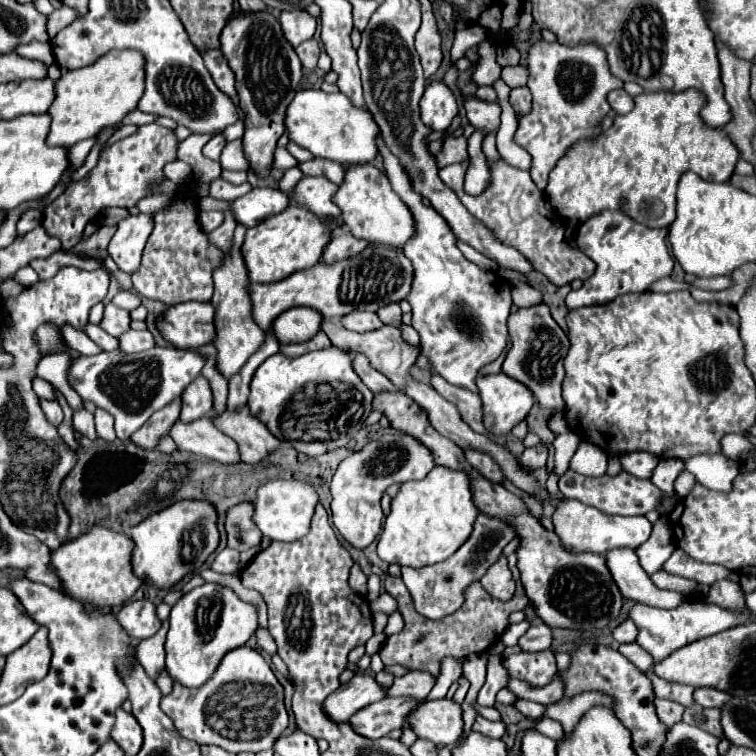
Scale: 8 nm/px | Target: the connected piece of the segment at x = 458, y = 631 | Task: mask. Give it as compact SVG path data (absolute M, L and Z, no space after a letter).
M510 554L508 556L508 566L510 566L510 570L514 574L514 580L518 584L518 594L514 594L510 600L502 602L502 600L492 598L490 594L484 594L484 588L480 586L480 582L474 582L468 588L468 594L464 596L466 598L464 606L460 610L456 610L452 616L442 618L442 620L430 620L430 618L420 616L412 606L412 598L408 598L408 590L406 590L402 578L388 576L384 586L386 586L386 592L398 602L398 610L404 618L404 628L402 628L400 634L394 634L394 636L386 638L382 650L378 652L384 666L400 664L410 672L412 670L424 670L424 672L432 674L434 678L438 678L442 658L446 658L446 656L466 658L470 654L486 652L492 644L496 644L500 640L502 632L508 626L508 616L516 610L524 610L526 604L528 604L528 596L524 594L524 586L520 582L520 572L516 568L516 562L518 562L516 554Z

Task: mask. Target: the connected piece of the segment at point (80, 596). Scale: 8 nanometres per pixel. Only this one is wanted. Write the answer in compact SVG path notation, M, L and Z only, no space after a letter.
M92 526L78 538L66 540L58 550L52 552L52 564L62 582L62 590L72 594L74 600L104 608L126 604L126 600L130 600L144 584L144 580L132 572L132 546L130 536L104 526Z

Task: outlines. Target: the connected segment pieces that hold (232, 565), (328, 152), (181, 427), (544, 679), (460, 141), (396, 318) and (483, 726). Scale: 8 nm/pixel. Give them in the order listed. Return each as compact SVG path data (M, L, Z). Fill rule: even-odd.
M224 548L216 560L210 564L210 568L214 572L220 572L220 574L234 574L238 570L238 552L232 550L232 548Z
M318 88L296 92L284 118L288 140L310 150L316 158L334 160L340 164L366 164L376 158L376 122L372 114L352 106L346 94L326 94Z
M208 416L194 422L176 420L174 426L170 428L170 436L176 442L178 450L200 454L224 464L240 462L236 442L232 442L232 438L216 430Z
M544 650L542 654L528 654L518 652L502 658L502 666L508 670L510 678L518 678L528 682L532 688L542 688L552 682L556 676L556 660L550 650Z
M452 136L446 138L442 144L442 150L438 154L434 154L436 158L436 166L444 168L448 164L454 162L462 162L464 158L468 158L468 150L466 150L466 136Z
M392 304L392 306L384 306L378 310L378 318L388 324L388 326L396 326L396 328L402 328L402 310L398 304Z
M478 716L474 726L472 726L472 730L482 732L482 734L486 734L490 738L502 738L506 734L506 724L504 722L490 722L490 720Z

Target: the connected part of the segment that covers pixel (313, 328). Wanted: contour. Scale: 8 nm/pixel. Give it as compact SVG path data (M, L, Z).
M290 308L276 318L272 332L280 344L296 344L310 340L320 330L320 322L322 314L318 314L314 308Z

